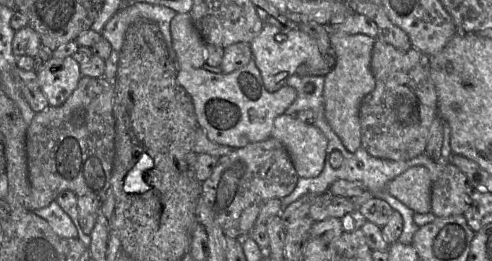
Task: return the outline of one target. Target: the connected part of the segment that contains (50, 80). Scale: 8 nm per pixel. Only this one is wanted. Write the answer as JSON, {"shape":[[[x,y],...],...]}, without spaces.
{"shape":[[[72,56],[64,59],[51,57],[37,77],[49,106],[58,107],[75,91],[82,74],[80,64]]]}

